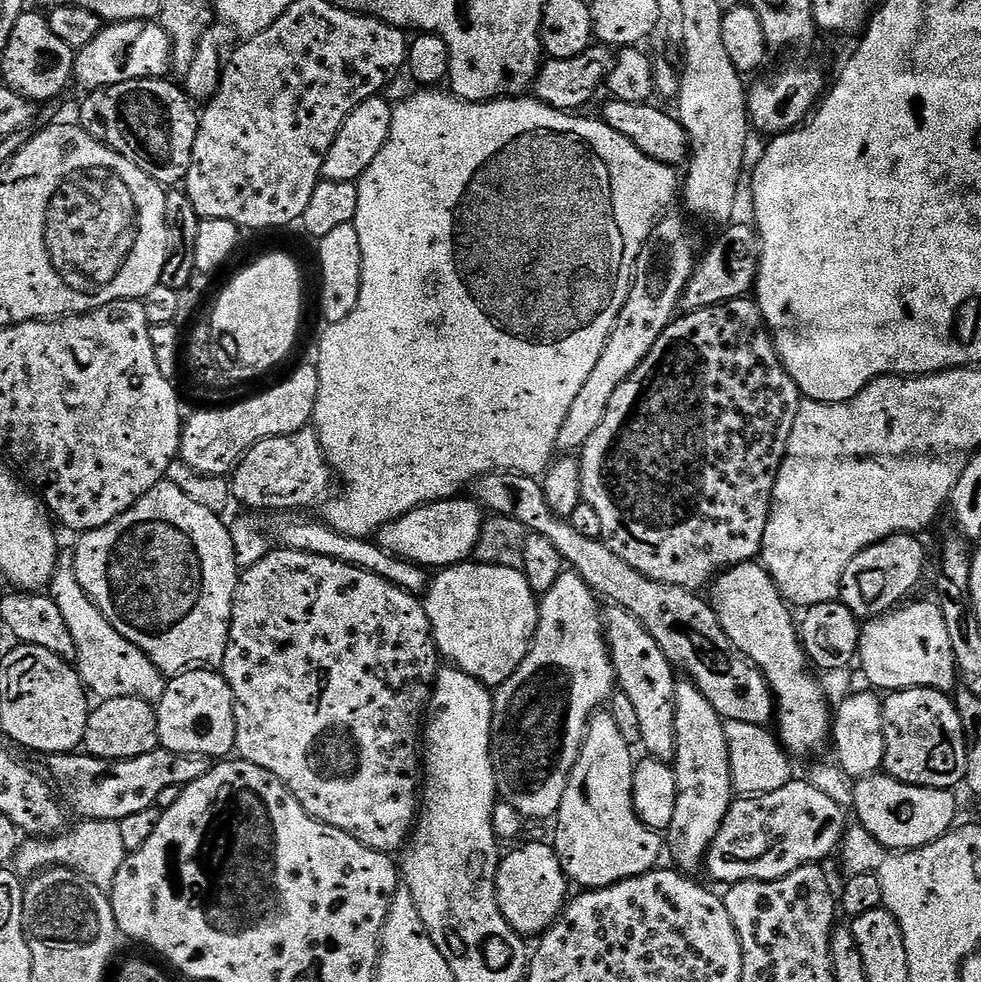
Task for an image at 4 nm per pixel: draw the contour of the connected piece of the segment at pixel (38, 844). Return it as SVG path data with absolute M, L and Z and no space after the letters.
M84 820L73 832L65 831L51 838L28 838L16 851L14 871L21 878L31 878L50 868L69 868L84 876L94 886L111 889L126 855L122 830L114 820Z

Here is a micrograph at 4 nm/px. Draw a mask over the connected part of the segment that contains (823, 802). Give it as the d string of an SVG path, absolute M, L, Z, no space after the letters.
M793 778L786 786L782 786L782 790L770 790L770 794L762 794L761 796L746 796L743 798L733 799L730 810L726 814L726 818L722 822L722 826L718 830L718 834L714 838L712 845L708 848L706 855L706 872L713 876L716 880L721 880L724 886L741 884L747 880L777 880L786 874L790 874L794 870L798 870L802 866L813 862L824 862L824 859L831 854L832 851L841 847L842 841L846 835L846 823L844 824L845 809L838 802L834 802L834 798L830 798L830 794L822 794L822 790L818 790L814 785L808 783L804 778Z

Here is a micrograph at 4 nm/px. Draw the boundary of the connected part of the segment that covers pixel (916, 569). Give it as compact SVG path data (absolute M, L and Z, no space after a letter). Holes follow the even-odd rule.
M912 534L891 536L862 550L846 566L840 583L839 599L861 621L867 622L874 616L891 612L916 588L924 572L924 544ZM901 599L901 600L900 600Z

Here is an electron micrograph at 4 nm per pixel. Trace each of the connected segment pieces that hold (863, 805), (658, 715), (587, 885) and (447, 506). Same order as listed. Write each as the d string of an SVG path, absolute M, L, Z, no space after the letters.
M877 774L855 781L851 807L856 808L859 827L865 828L881 846L907 850L926 846L952 831L957 823L952 795L946 788L919 788L917 784L904 784L890 775Z
M608 606L602 612L604 640L608 643L608 656L616 672L619 691L628 695L638 713L640 744L649 757L665 762L675 761L674 710L676 709L677 673L662 654L658 642L626 610Z
M597 711L596 715L588 721L588 729L584 732L580 753L574 762L570 778L566 782L560 809L554 817L556 857L560 859L564 875L573 885L581 884L579 886L581 889L608 888L611 884L653 871L661 863L660 852L662 856L666 848L665 841L661 833L650 830L640 821L632 805L632 770L634 767L632 752L633 749L626 742L626 738L622 738L622 734L619 733L611 711Z
M460 499L435 500L432 504L423 504L421 508L410 510L402 518L380 529L378 533L380 547L385 548L391 556L398 556L401 560L408 560L412 564L419 564L425 570L443 570L452 567L453 564L465 563L475 553L486 516L475 499Z

